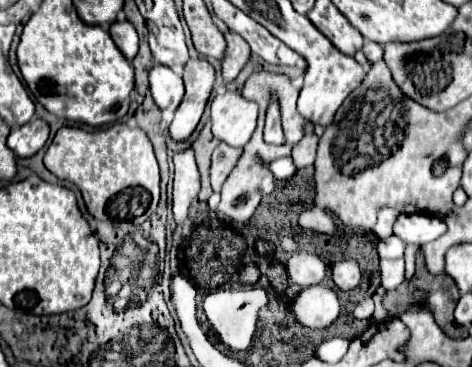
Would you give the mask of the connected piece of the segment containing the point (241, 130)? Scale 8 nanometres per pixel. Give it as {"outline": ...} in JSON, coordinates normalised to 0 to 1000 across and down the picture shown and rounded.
{"outline":[[[477,248],[472,259],[460,259],[447,275],[447,335],[451,335],[451,362],[460,379],[477,384],[481,395],[494,401],[515,401],[528,373],[540,357],[540,335],[544,335],[544,286],[536,275],[523,275],[511,264],[511,253],[494,253],[494,248]]]}

